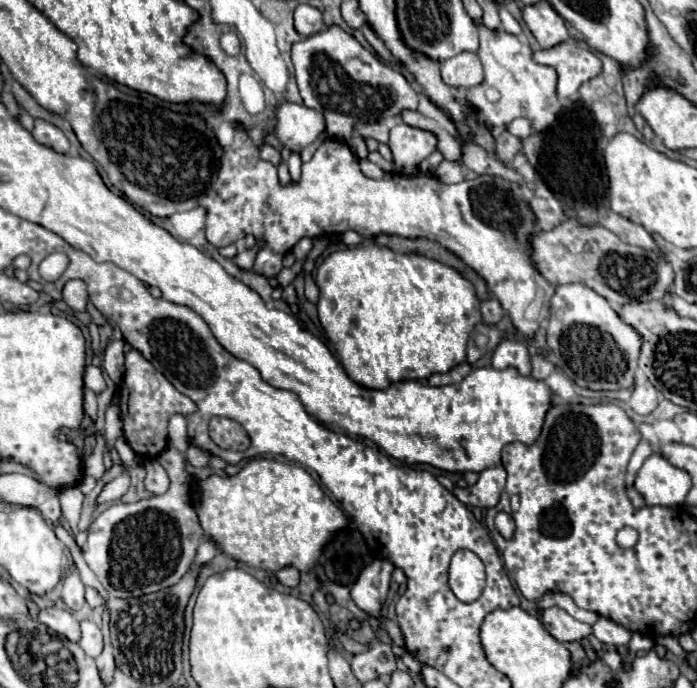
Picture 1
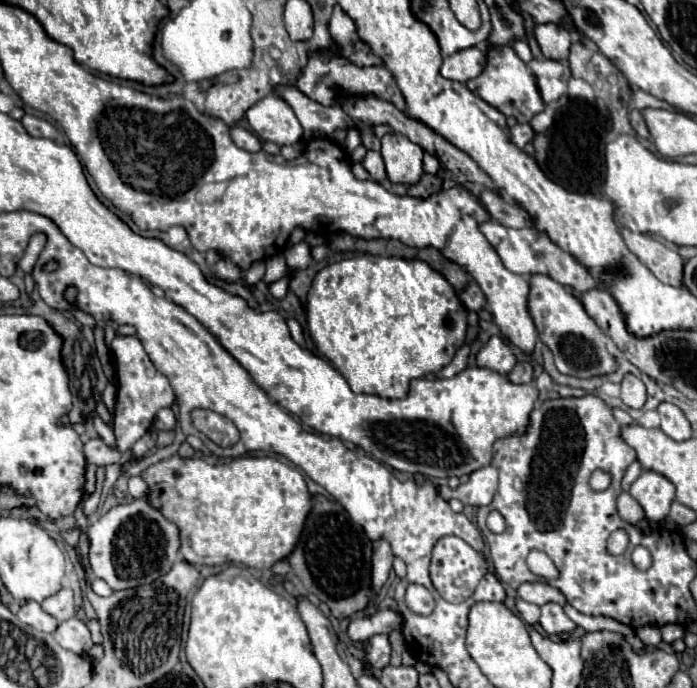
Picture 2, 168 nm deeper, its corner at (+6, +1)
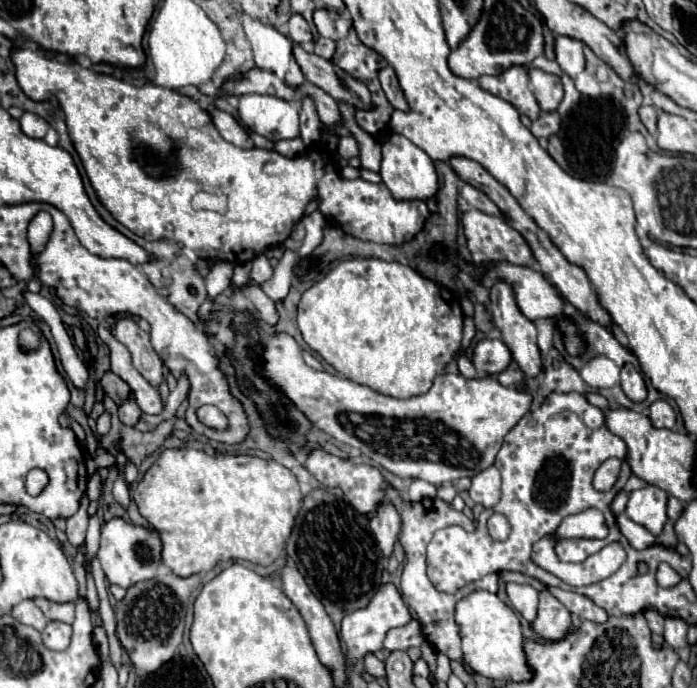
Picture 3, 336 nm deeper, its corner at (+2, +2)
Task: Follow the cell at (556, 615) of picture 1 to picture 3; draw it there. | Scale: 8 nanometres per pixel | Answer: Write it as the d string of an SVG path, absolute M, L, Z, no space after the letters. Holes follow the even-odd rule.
M540 591L538 615L530 623L532 631L546 641L560 641L570 631L570 611L548 591Z

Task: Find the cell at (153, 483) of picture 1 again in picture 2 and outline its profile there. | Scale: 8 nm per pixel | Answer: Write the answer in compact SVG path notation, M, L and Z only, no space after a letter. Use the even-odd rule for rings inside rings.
M132 476L128 482L128 492L132 498L144 498L144 496L148 496L150 488L146 486L146 480L142 476Z

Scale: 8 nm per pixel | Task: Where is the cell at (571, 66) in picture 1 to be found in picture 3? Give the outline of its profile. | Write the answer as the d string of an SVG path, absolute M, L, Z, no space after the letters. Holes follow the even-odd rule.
M530 69L530 87L542 111L558 109L564 97L564 89L556 75L544 73L542 69Z

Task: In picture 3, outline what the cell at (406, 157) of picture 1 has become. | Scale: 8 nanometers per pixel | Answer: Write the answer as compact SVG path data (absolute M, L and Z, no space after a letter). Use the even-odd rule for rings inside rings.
M394 133L382 143L382 165L380 165L380 177L382 183L390 189L392 197L396 201L408 201L408 199L420 199L428 201L438 191L438 175L434 169L432 159L418 149L412 141L406 137Z

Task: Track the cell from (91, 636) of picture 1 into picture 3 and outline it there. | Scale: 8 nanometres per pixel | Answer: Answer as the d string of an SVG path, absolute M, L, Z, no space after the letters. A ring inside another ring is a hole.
M50 621L46 625L46 629L42 629L42 641L48 649L52 651L62 651L70 645L70 637L72 637L72 627L68 623L60 623L60 621Z

